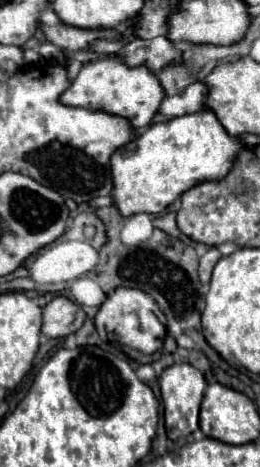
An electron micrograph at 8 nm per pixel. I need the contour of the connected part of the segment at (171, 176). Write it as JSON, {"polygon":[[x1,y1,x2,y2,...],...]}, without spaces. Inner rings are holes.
{"polygon":[[213,111,153,123,111,155,113,205,123,217,135,213,161,213,187,189,213,179,223,179,243,143,231,137]]}

